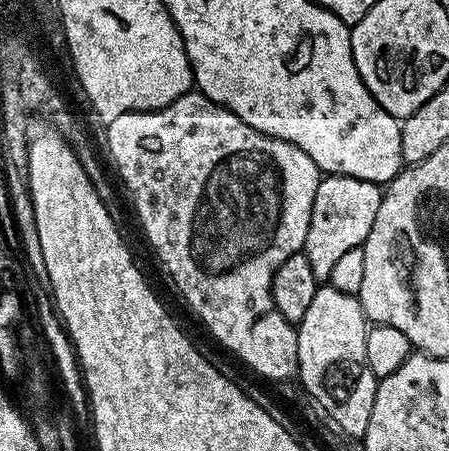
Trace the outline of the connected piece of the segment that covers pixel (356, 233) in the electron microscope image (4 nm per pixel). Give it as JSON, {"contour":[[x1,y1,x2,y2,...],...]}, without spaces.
{"contour":[[325,175,318,186,318,194,314,194,314,210,310,214,310,230,306,234,303,252,310,258,310,266,314,269,317,281,324,282,328,275,351,254,359,249,374,226,374,218,378,215,378,206,382,195,381,185,366,182,362,178,349,176]]}

